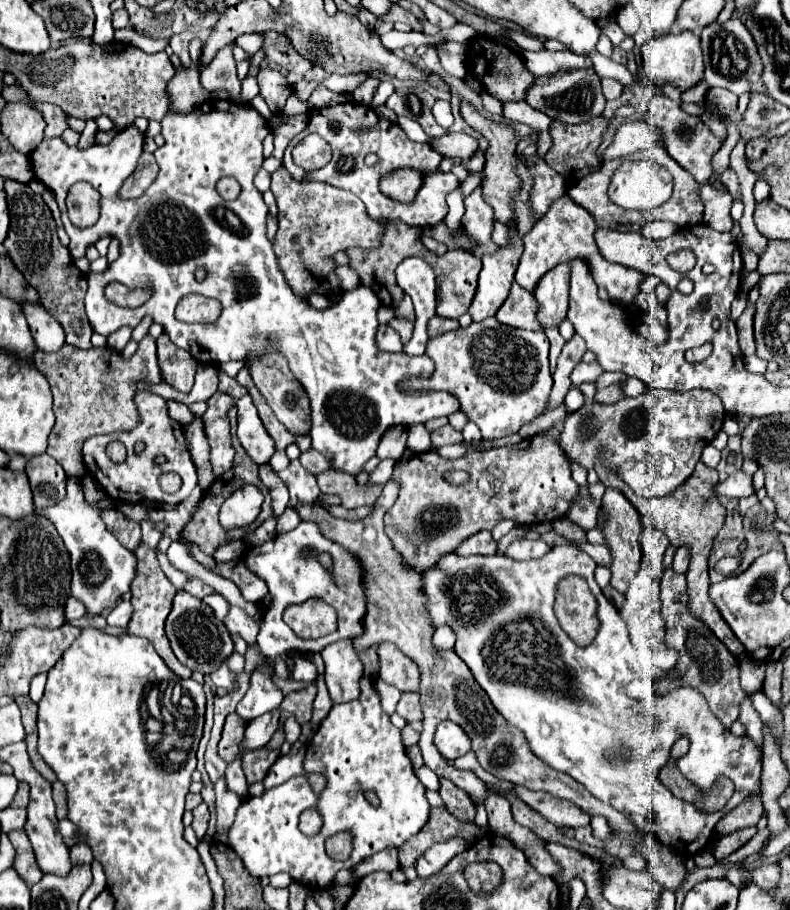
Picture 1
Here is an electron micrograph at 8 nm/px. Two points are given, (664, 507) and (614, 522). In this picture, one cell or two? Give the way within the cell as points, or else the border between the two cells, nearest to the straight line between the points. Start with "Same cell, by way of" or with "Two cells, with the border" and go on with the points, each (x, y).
Two cells, with the border (606, 488), (620, 490), (625, 495), (625, 498), (631, 502), (640, 514), (644, 527)

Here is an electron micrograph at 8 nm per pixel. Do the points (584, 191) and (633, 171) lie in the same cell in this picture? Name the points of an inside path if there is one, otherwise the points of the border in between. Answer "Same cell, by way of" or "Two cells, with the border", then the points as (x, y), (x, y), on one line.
Two cells, with the border (626, 209), (616, 205), (609, 198), (608, 187), (612, 177), (623, 162), (650, 160)

